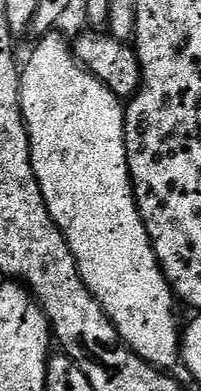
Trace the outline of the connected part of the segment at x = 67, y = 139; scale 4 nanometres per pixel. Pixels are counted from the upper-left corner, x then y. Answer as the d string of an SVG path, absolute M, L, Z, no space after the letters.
M51 32L37 39L38 47L30 54L20 70L22 84L22 119L30 134L30 163L42 189L48 212L62 230L78 262L78 275L102 305L123 340L159 370L169 371L180 362L180 322L174 315L176 295L166 281L162 265L150 243L138 204L134 201L134 187L130 185L124 124L123 103L100 80L91 76L74 56L69 41Z

